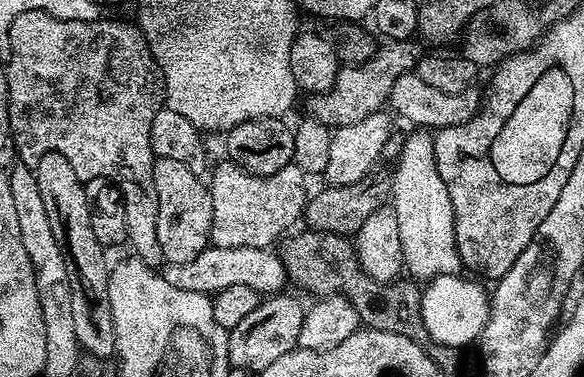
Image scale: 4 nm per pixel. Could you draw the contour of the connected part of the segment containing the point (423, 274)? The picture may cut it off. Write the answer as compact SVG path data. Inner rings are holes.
M426 129L411 132L402 143L402 152L394 167L394 180L389 180L388 191L392 196L405 270L410 270L415 280L429 281L438 275L453 275L459 270L458 242L454 232L452 197L448 197L444 177L440 177L436 169L434 135Z

